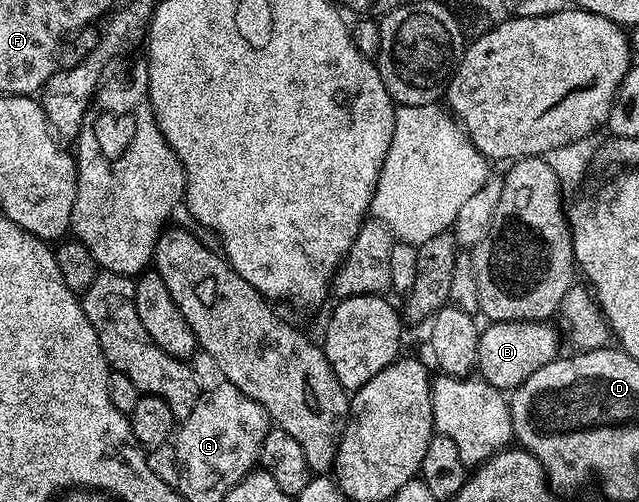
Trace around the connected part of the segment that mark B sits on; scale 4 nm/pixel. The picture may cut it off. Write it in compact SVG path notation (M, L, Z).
M496 320L488 323L479 333L477 346L477 372L483 380L500 390L514 390L518 388L529 374L537 374L541 366L553 362L560 355L559 336L550 328L551 324L541 320Z

